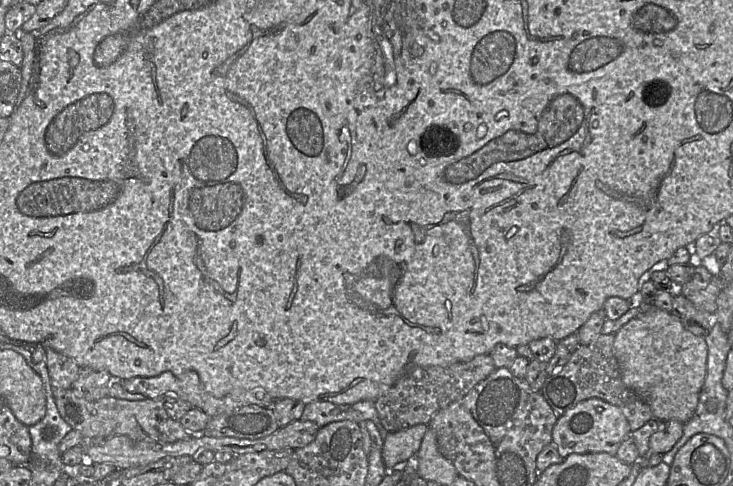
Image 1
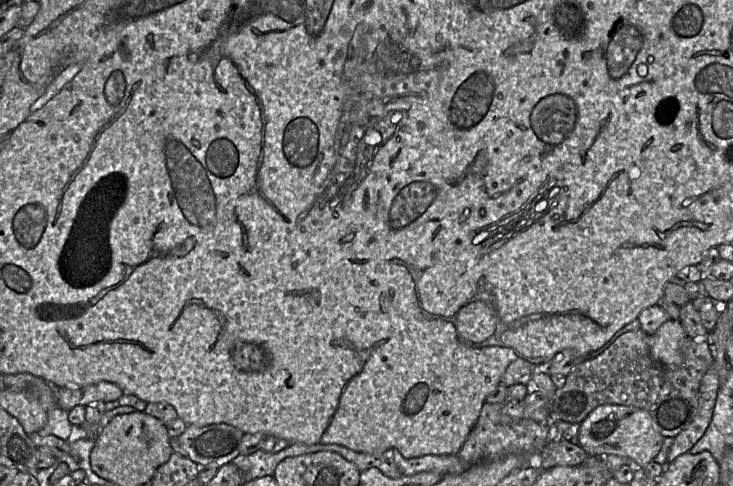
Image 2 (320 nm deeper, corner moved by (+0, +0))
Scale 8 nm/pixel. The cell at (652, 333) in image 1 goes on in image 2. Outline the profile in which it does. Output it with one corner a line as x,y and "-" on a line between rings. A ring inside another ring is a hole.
669,319
649,337
652,358
667,368
677,368
683,362
683,345
688,335
679,320

